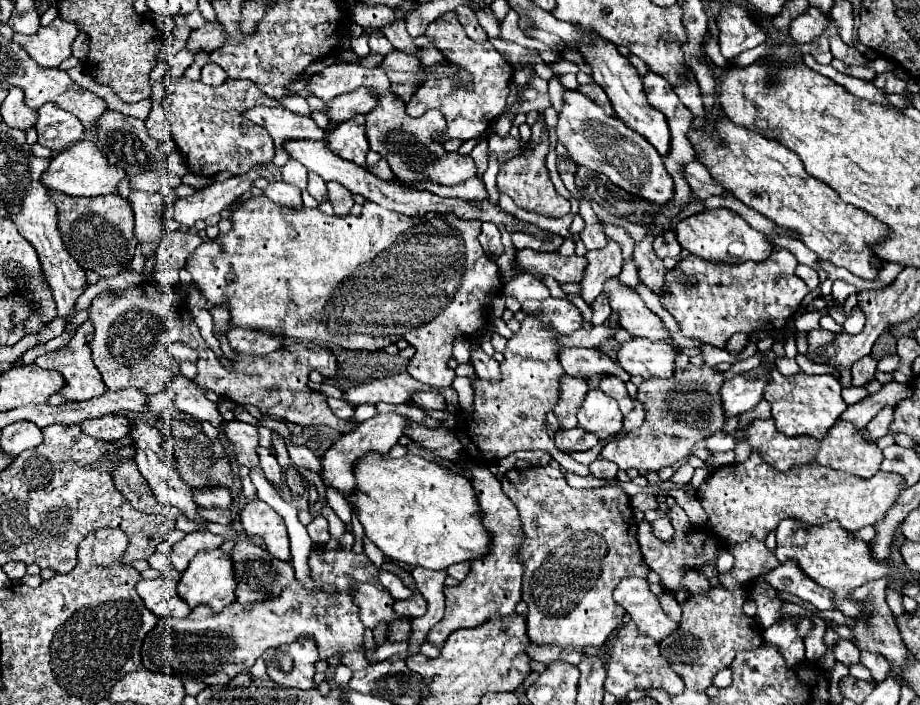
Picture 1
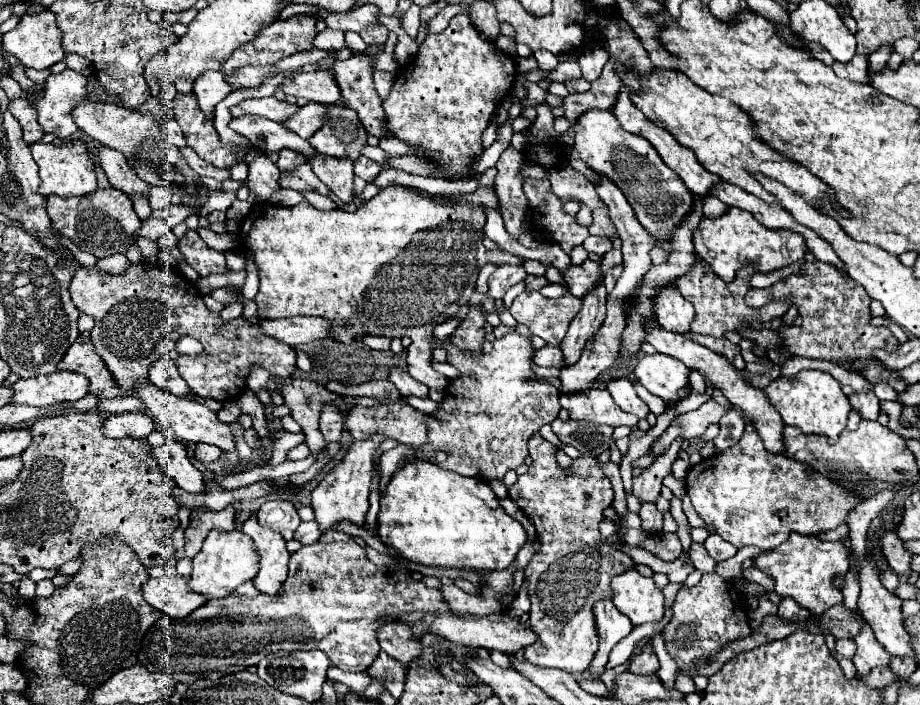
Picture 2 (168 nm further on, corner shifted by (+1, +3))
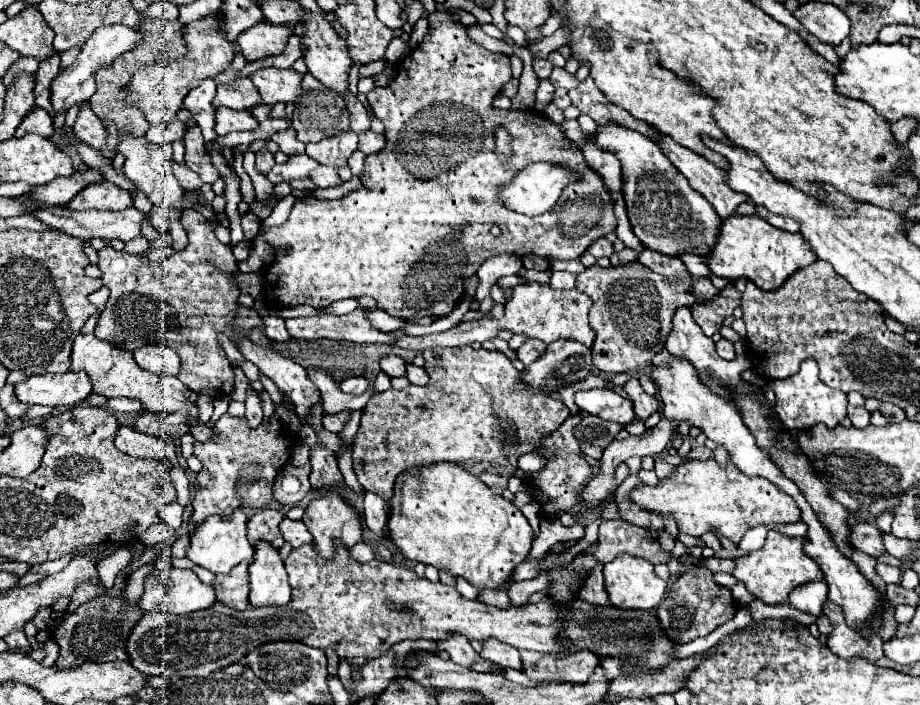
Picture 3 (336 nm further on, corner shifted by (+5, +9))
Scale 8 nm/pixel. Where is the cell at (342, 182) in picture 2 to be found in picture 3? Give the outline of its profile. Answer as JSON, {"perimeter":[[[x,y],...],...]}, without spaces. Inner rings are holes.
{"perimeter":[[[346,132],[340,136],[324,138],[318,144],[308,144],[306,154],[318,164],[332,166],[338,170],[348,166],[348,156],[356,150],[356,146],[358,146],[358,136],[354,132]]]}

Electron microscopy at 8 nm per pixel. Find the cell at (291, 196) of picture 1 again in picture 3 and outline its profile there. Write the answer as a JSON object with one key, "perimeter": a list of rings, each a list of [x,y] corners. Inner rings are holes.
{"perimeter":[[[258,150],[258,152],[256,152],[256,170],[262,172],[262,174],[266,174],[272,166],[274,166],[274,156],[272,156],[272,152],[268,152],[268,150]]]}

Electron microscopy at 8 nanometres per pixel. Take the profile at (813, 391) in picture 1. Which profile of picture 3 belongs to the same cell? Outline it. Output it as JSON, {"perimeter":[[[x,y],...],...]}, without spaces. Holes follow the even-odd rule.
{"perimeter":[[[804,360],[800,366],[800,372],[790,378],[784,378],[784,380],[764,380],[762,376],[756,376],[756,372],[752,372],[752,370],[744,372],[744,380],[758,384],[762,388],[770,388],[776,394],[776,408],[774,410],[776,410],[778,418],[782,420],[784,428],[788,428],[792,432],[812,428],[814,424],[820,424],[820,422],[826,424],[828,428],[834,428],[846,418],[846,406],[848,406],[846,394],[840,390],[828,388],[828,384],[824,384],[818,378],[816,360]]]}

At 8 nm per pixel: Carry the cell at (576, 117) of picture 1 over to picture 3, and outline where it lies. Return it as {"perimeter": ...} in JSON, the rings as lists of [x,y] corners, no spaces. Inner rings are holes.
{"perimeter":[[[604,124],[596,128],[592,140],[596,140],[598,148],[614,152],[620,160],[628,218],[634,234],[646,248],[672,256],[682,250],[696,250],[696,254],[708,254],[712,250],[718,236],[720,216],[708,200],[690,188],[688,180],[672,168],[672,162],[652,140],[648,140],[648,136],[640,136],[618,124]]]}

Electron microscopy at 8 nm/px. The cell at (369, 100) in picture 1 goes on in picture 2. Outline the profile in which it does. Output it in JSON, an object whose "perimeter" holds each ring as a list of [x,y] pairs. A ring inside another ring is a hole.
{"perimeter":[[[310,102],[304,108],[300,108],[296,114],[292,114],[284,122],[284,126],[294,134],[298,134],[300,138],[308,140],[316,132],[316,126],[320,126],[320,118],[324,118],[324,104]]]}

